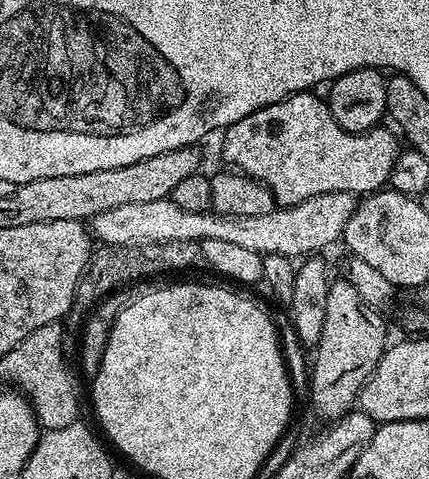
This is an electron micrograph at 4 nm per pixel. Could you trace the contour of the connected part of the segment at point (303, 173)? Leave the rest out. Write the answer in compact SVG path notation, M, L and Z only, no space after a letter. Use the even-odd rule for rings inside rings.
M311 91L295 92L282 102L254 110L254 114L246 114L246 118L238 118L238 122L223 129L224 160L228 163L225 165L265 184L274 194L277 205L286 208L306 202L306 198L314 198L318 194L371 194L381 191L391 181L394 162L402 151L397 133L391 127L384 127L377 126L368 132L347 132L334 122L334 114L330 114L327 103L321 97L319 100Z

